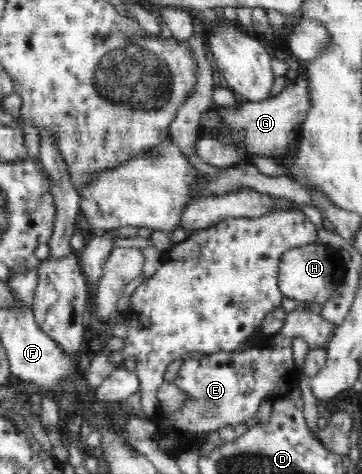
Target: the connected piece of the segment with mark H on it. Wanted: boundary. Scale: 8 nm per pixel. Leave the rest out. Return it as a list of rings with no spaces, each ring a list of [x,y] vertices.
[[[305,244],[289,249],[279,261],[279,289],[285,297],[296,299],[299,302],[325,305],[325,302],[335,295],[337,287],[341,284],[346,271],[345,265],[346,262],[341,257],[340,250],[329,244]]]

